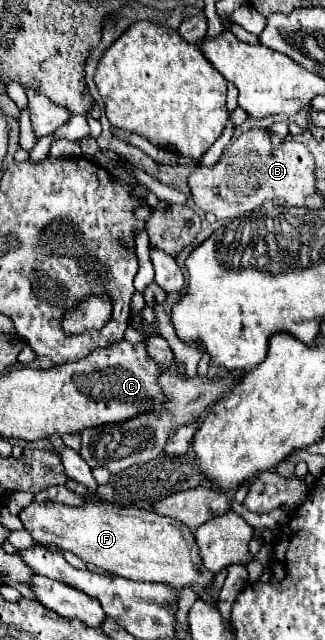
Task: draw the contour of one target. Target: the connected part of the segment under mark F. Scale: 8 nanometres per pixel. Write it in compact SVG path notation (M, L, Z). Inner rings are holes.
M32 502L20 512L20 520L38 542L56 544L62 552L70 550L86 564L94 564L128 580L160 582L174 588L190 586L196 594L210 588L214 580L214 574L202 564L190 528L170 516L124 508L110 502L86 502L84 506Z

